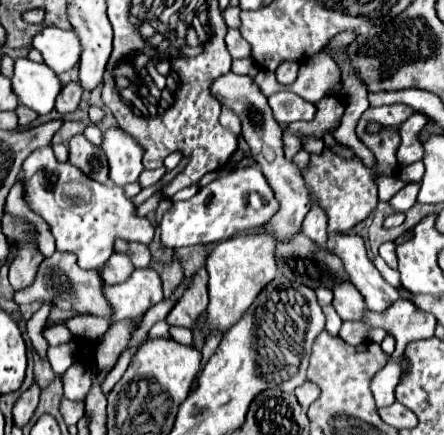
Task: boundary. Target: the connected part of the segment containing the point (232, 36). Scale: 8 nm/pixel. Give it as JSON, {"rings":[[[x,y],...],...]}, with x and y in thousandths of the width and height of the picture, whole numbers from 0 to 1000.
{"rings":[[[514,64],[514,74],[509,74],[509,106],[514,106],[514,120],[523,133],[559,133],[563,129],[563,101],[527,64]]]}

